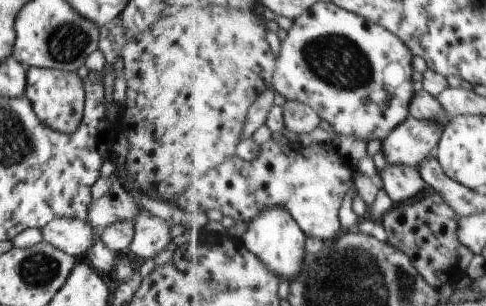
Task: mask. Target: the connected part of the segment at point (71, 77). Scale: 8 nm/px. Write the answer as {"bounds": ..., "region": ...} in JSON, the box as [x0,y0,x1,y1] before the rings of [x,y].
{"bounds":[25,67,85,133],"region":[[[30,67],[26,75],[25,96],[37,117],[57,132],[73,133],[84,116],[85,87],[77,72]]]}

